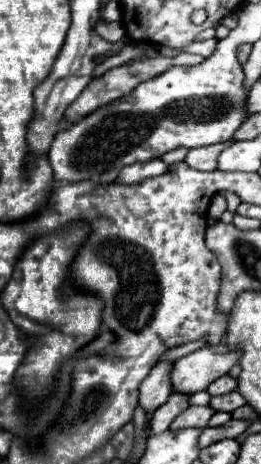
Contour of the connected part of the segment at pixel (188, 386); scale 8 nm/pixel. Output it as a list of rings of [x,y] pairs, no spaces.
[[[223,344],[199,348],[179,358],[171,368],[173,392],[193,394],[205,390],[213,380],[225,376],[233,364],[239,362],[239,352]]]

